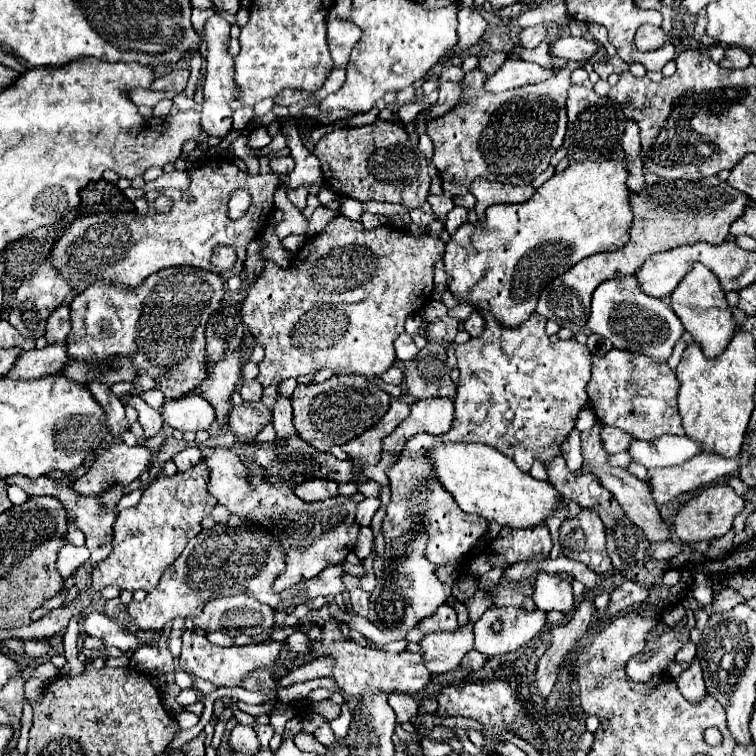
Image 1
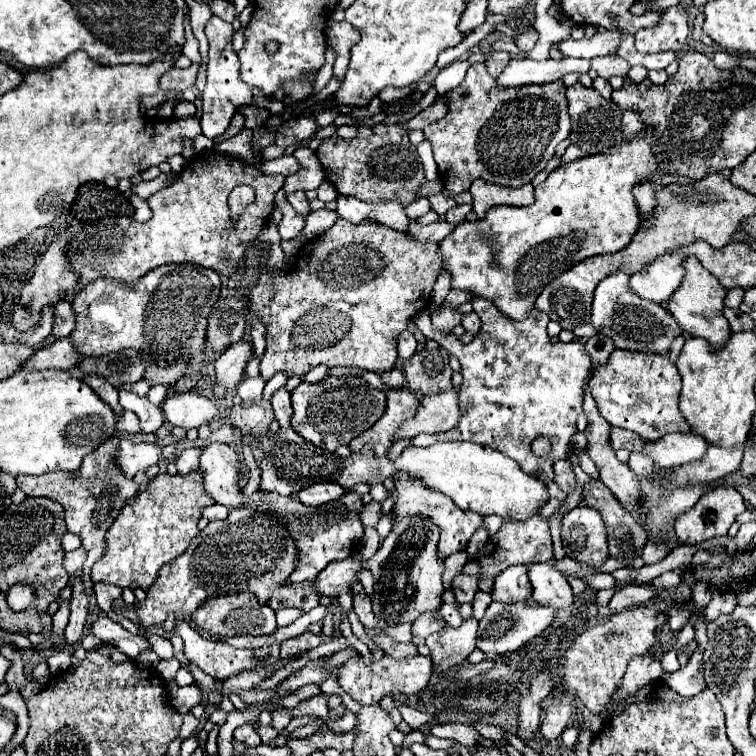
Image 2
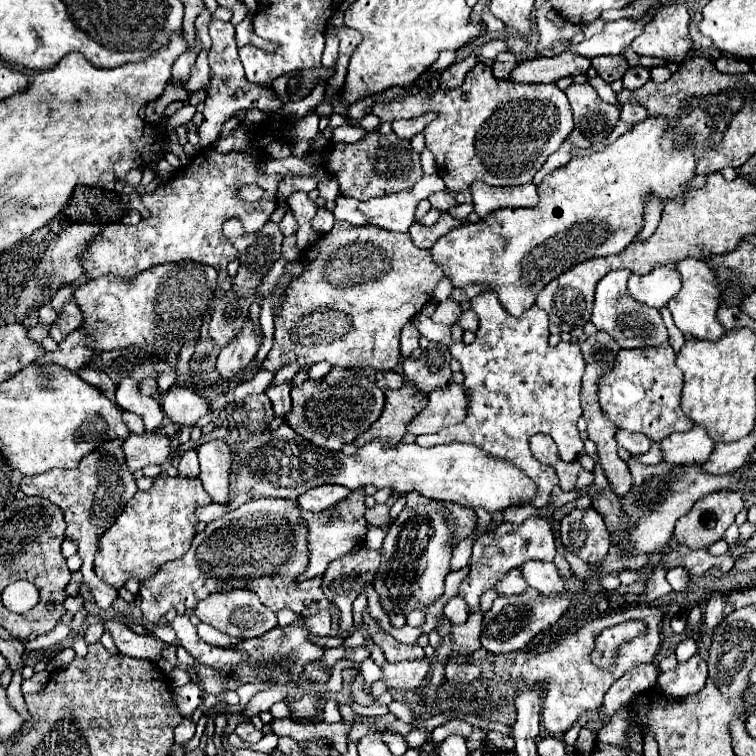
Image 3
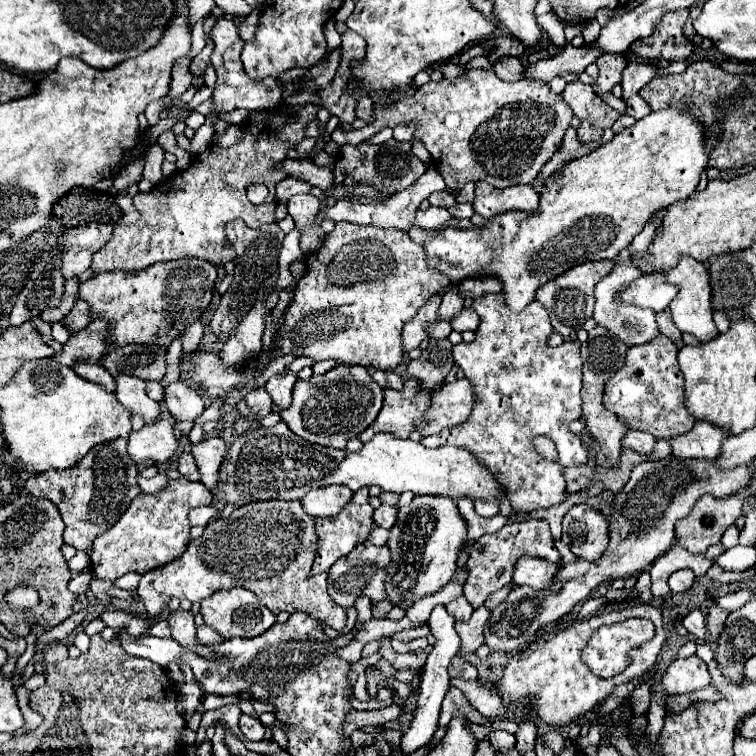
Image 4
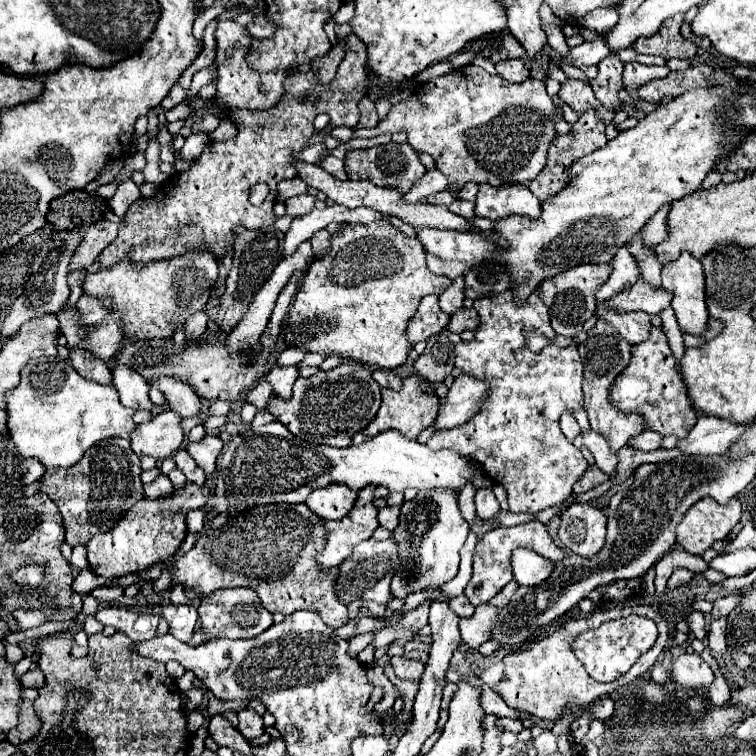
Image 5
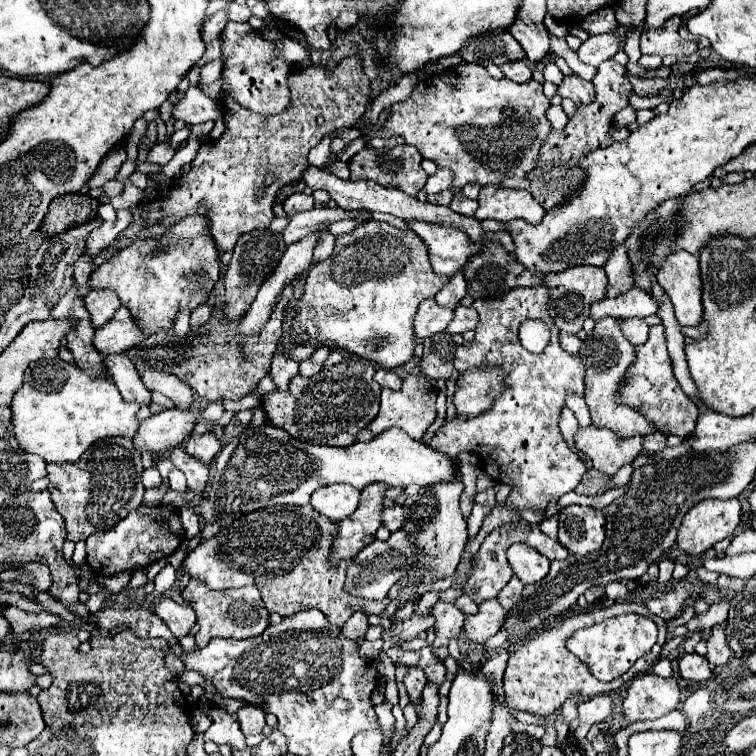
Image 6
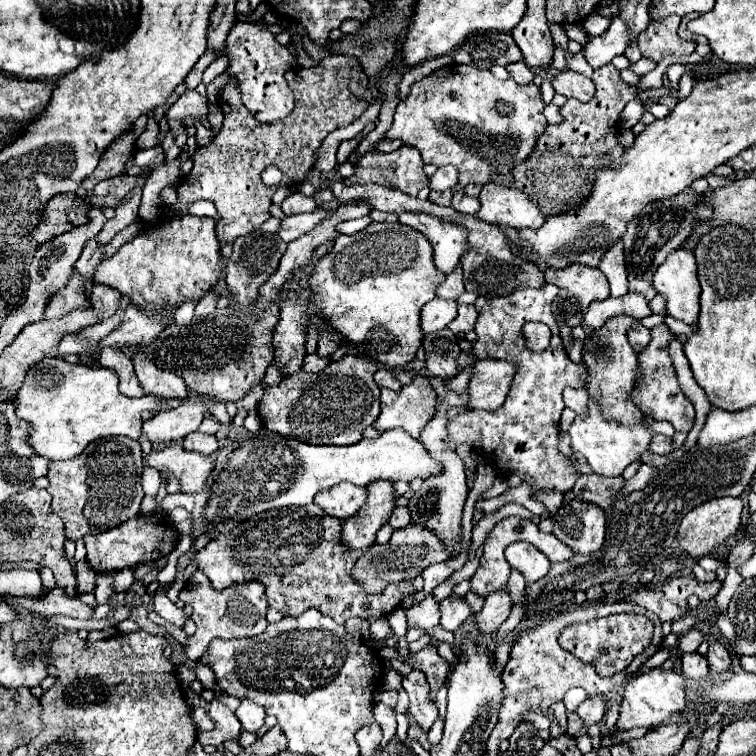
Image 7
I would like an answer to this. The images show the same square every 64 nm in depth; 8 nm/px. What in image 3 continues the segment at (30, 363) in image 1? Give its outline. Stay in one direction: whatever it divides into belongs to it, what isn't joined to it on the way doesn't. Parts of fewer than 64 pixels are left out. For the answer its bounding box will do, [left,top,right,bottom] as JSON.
[36,332,92,372]

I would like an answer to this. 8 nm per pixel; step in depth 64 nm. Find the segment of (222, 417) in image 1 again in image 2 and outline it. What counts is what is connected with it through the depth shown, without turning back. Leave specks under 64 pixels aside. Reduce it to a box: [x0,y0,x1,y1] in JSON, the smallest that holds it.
[212,340,252,398]

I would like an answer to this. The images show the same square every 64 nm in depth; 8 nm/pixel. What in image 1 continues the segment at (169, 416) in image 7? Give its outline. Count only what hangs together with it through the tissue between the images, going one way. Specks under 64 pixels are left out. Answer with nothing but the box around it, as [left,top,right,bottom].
[72,444,152,496]

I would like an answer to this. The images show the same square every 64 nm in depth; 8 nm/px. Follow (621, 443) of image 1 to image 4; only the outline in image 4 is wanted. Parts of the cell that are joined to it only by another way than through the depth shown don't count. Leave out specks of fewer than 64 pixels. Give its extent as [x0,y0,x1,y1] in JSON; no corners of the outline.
[622,432,656,454]

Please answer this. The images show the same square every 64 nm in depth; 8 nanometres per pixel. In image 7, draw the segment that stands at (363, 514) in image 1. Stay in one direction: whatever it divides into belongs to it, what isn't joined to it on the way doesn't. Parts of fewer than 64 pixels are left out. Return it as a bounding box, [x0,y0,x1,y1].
[388,506,410,528]

